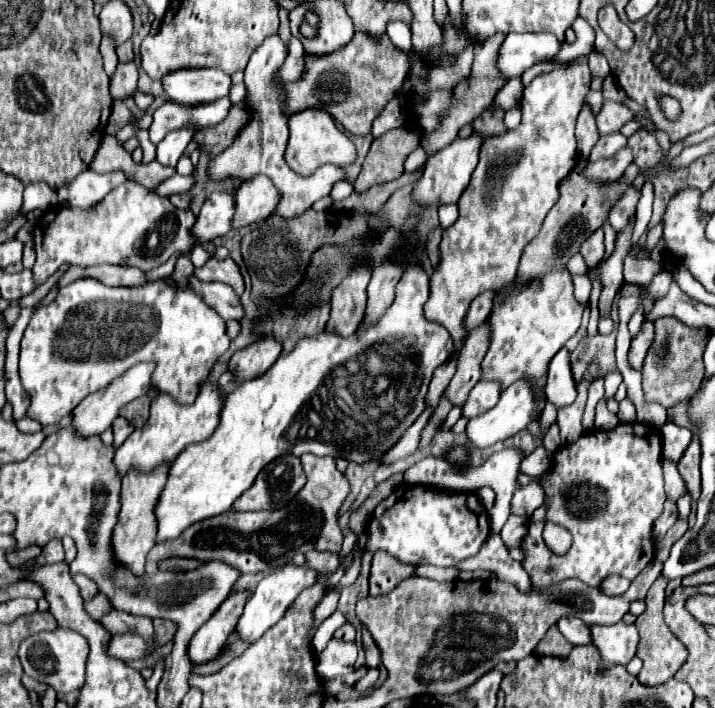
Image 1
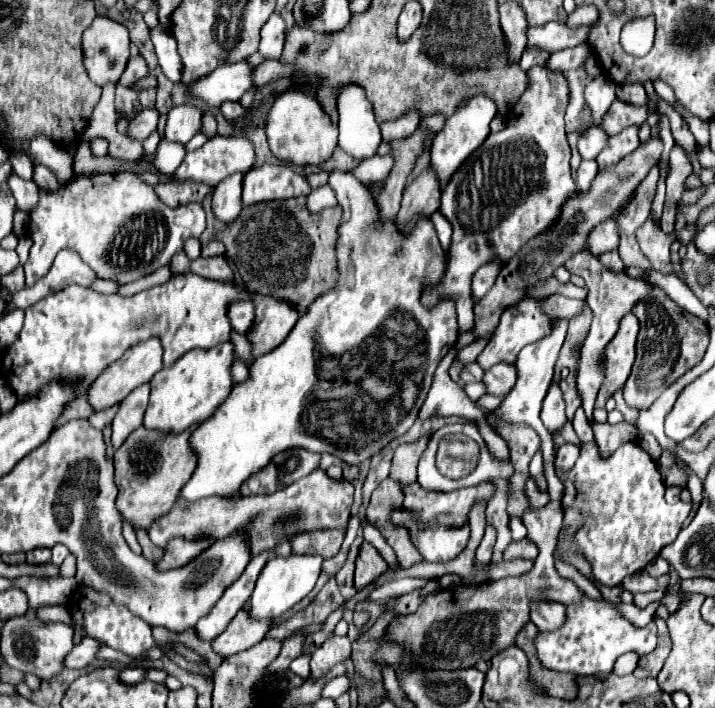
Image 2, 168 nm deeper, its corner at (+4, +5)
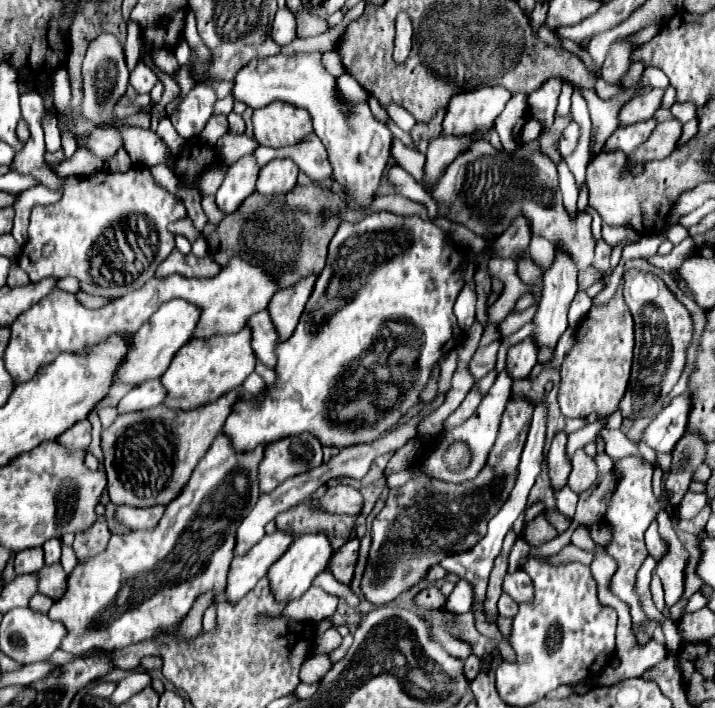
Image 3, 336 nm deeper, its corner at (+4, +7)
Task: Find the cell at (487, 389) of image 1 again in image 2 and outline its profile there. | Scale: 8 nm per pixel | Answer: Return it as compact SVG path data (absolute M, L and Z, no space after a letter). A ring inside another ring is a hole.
M500 362L496 366L492 366L486 374L484 374L484 384L488 394L494 396L502 396L508 394L512 390L512 386L516 384L516 364L508 364L508 362Z

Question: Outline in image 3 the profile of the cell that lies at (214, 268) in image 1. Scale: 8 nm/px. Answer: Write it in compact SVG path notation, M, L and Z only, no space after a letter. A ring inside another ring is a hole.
M174 248L172 254L156 270L156 276L168 276L174 272L188 276L188 278L208 278L208 276L216 276L216 272L220 272L220 264L214 262L212 256L206 256L206 258L196 258L192 254L184 256Z

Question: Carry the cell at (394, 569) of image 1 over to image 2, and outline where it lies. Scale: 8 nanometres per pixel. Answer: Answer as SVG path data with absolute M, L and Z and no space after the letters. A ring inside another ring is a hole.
M362 542L358 558L356 558L356 570L354 570L354 588L362 590L366 588L374 578L378 578L382 572L386 570L386 562L384 558L378 554L378 550L368 544Z

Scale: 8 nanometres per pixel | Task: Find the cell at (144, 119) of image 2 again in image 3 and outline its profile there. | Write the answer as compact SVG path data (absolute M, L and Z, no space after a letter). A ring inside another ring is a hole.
M94 128L92 132L90 132L90 138L84 142L84 144L80 144L80 146L88 146L96 156L100 156L100 158L110 158L116 150L120 150L122 148L122 140L120 140L120 130L114 130L114 128L106 128L106 130L102 130L102 128Z

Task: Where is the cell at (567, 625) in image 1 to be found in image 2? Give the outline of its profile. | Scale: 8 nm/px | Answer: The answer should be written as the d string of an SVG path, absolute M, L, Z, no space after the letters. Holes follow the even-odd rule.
M550 600L530 602L530 620L536 624L538 632L556 630L556 626L564 622L564 606Z

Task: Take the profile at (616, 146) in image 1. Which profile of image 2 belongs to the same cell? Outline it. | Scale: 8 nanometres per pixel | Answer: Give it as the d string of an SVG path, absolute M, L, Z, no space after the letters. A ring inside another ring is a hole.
M588 128L580 138L578 138L578 152L582 160L594 160L600 150L606 146L608 142L608 134L600 128Z

